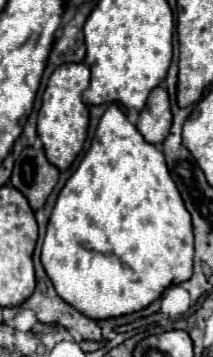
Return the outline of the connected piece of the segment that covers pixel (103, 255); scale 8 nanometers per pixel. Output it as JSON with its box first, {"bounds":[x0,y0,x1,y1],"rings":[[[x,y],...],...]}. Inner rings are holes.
{"bounds":[41,105,191,319],"rings":[[[117,105],[103,113],[93,145],[57,197],[41,263],[59,297],[91,319],[137,313],[157,301],[167,287],[191,277],[191,215],[169,175],[161,149],[147,143]]]}

